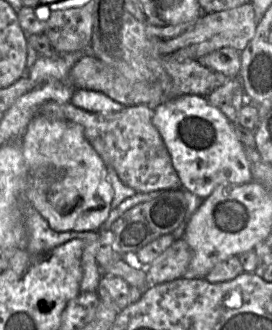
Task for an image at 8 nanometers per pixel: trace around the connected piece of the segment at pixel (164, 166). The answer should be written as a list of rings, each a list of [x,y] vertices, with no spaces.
[[[49,101],[35,116],[64,120],[83,127],[84,135],[106,166],[113,168],[120,180],[137,193],[181,189],[181,180],[173,167],[169,151],[152,122],[154,110],[145,104],[124,106],[112,113],[91,113],[71,103]]]

